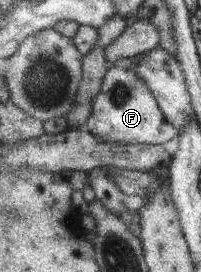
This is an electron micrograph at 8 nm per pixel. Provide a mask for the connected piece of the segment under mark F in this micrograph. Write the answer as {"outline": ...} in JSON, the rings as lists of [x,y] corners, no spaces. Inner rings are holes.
{"outline":[[[111,66],[108,69],[87,129],[105,143],[163,145],[174,140],[177,134],[181,136],[181,131],[164,114],[155,92],[137,67]]]}

